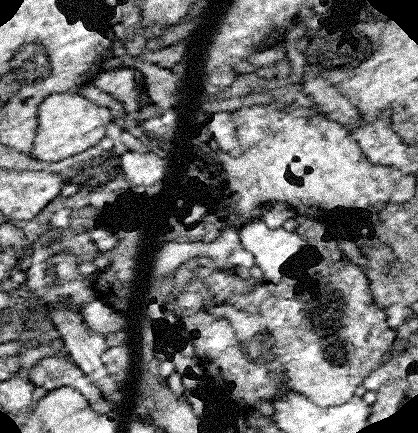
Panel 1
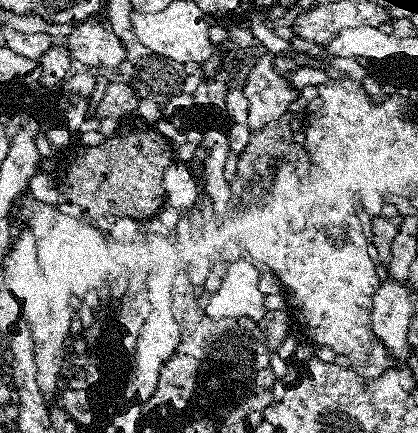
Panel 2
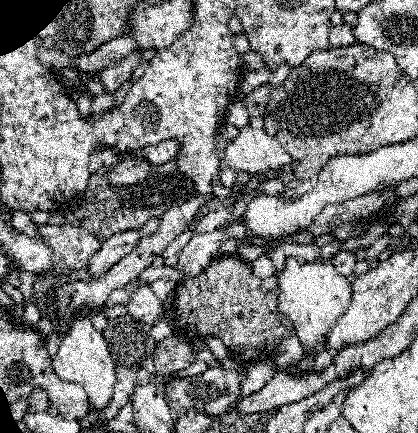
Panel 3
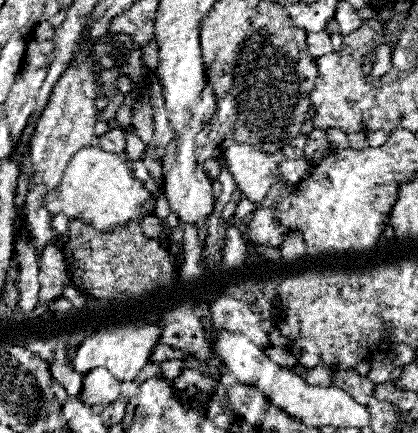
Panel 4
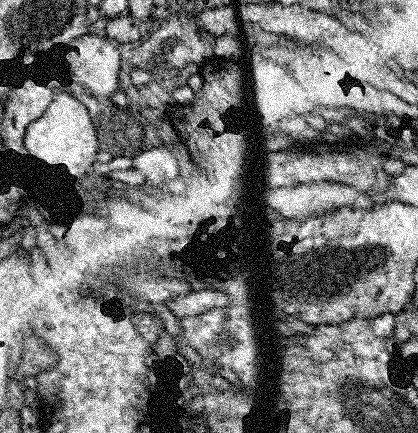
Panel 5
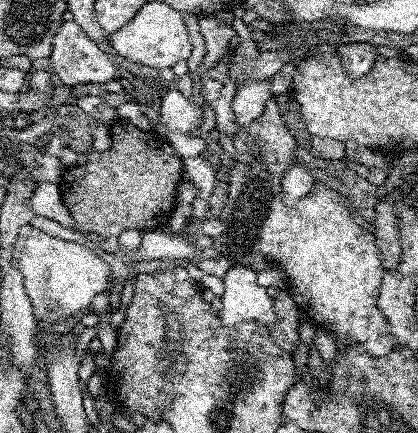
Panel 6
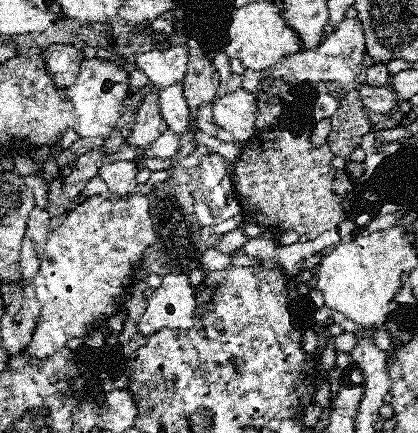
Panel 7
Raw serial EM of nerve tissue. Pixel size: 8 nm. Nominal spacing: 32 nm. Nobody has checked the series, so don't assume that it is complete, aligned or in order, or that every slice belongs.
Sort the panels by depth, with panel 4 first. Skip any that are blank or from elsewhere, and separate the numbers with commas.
4, 3, 2, 5, 1, 6, 7

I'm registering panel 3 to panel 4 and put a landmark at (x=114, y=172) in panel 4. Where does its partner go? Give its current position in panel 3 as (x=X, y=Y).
(x=318, y=275)

